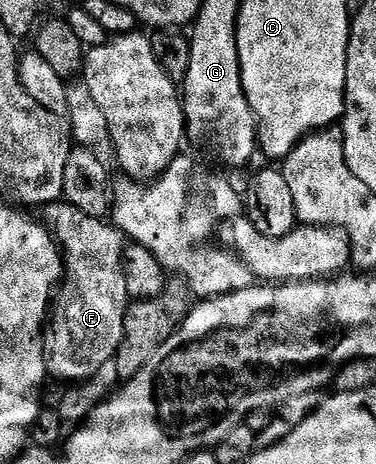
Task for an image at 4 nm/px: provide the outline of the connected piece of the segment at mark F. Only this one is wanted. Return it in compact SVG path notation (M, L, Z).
M61 199L43 206L43 224L56 239L64 258L64 276L58 289L58 296L50 310L44 330L44 362L48 377L56 381L83 383L98 375L98 371L113 364L116 352L124 341L124 316L128 314L130 298L126 291L124 274L124 250L126 238L115 225L107 220L86 215L78 207Z

